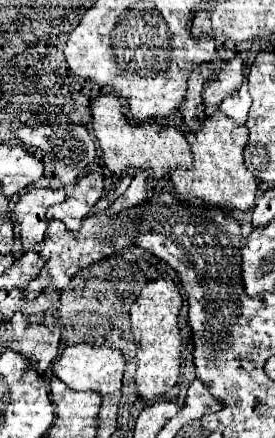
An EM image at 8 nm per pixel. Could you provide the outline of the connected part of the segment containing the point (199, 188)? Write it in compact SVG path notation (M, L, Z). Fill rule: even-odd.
M215 112L207 118L207 122L203 122L199 126L199 132L195 132L195 138L191 142L191 150L193 150L193 166L191 170L187 168L175 168L171 172L171 182L175 186L175 190L179 192L179 196L183 198L201 198L207 204L221 208L225 212L231 212L235 208L239 208L241 212L247 212L253 208L255 204L255 190L257 190L257 180L255 176L247 170L247 166L243 164L243 148L247 144L247 128L235 124L231 118L223 116L223 112Z

